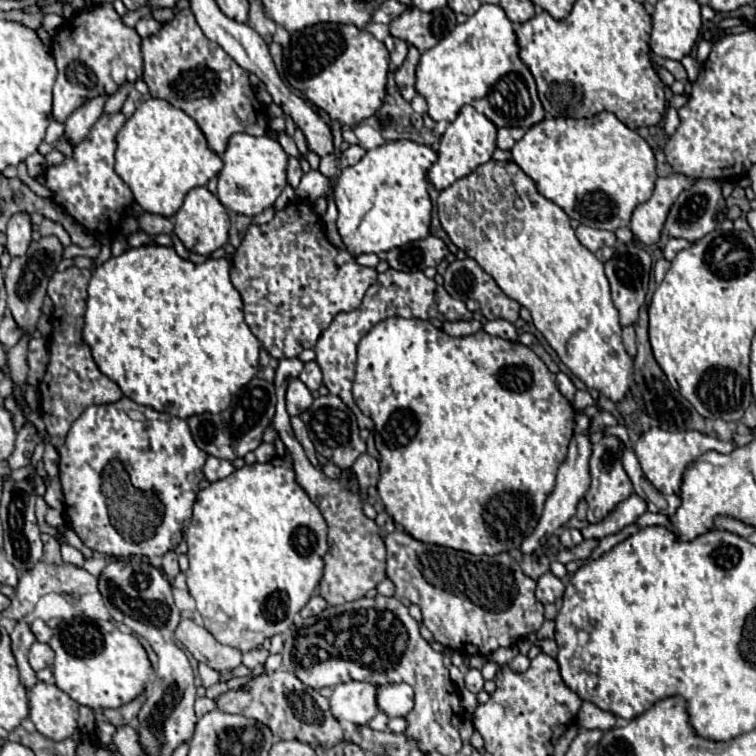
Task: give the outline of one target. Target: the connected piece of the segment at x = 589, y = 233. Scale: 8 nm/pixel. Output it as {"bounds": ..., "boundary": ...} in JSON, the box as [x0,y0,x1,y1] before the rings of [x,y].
{"bounds":[576,226,616,252],"boundary":[[[578,226],[578,228],[576,228],[576,236],[578,236],[578,240],[580,240],[590,252],[596,252],[596,250],[602,248],[602,246],[614,246],[614,242],[616,242],[614,232],[596,230],[596,228],[590,228],[590,226]]]}

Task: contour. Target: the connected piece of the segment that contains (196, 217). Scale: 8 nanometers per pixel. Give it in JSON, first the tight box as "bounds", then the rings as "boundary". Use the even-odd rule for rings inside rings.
{"bounds":[174,186,230,256],"boundary":[[[206,186],[192,188],[186,194],[182,208],[174,216],[174,234],[182,240],[182,244],[188,250],[202,254],[202,256],[210,256],[214,250],[218,250],[227,244],[228,228],[230,228],[228,210],[220,204],[220,200],[212,192],[208,192]]]}

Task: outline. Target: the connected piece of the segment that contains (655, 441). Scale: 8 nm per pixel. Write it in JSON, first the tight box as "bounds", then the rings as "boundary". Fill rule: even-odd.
{"bounds":[634,430,734,494],"boundary":[[[648,430],[646,434],[642,434],[638,438],[638,442],[634,444],[634,452],[642,464],[642,470],[646,474],[646,478],[656,486],[656,490],[660,490],[662,494],[674,494],[680,490],[682,484],[682,476],[686,466],[698,458],[700,454],[708,452],[708,450],[716,450],[722,454],[728,454],[730,450],[734,450],[734,442],[724,442],[716,436],[708,436],[704,432],[698,430],[688,430],[688,432],[668,432],[668,430]]]}

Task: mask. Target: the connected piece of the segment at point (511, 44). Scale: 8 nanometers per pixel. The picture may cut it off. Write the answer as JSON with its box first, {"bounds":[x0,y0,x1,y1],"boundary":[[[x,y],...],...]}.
{"bounds":[416,4,544,128],"boundary":[[[482,4],[474,16],[458,24],[438,46],[426,50],[416,70],[416,92],[428,102],[432,120],[452,122],[460,108],[470,104],[498,128],[530,128],[544,118],[534,76],[518,56],[520,46],[510,18],[500,6]]]}

